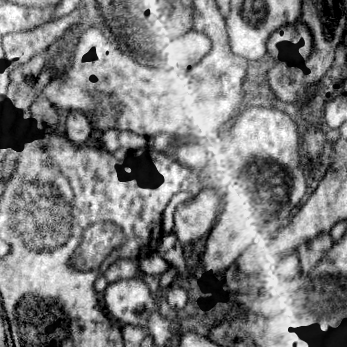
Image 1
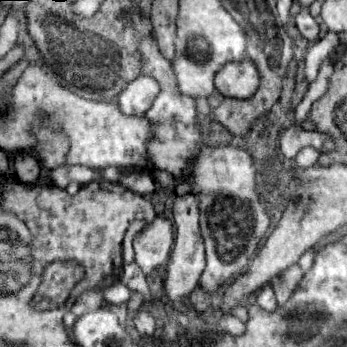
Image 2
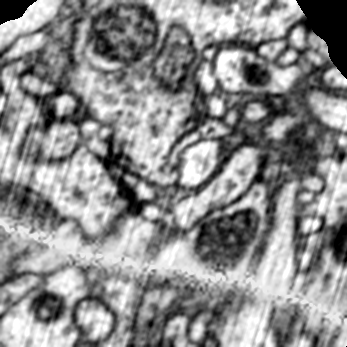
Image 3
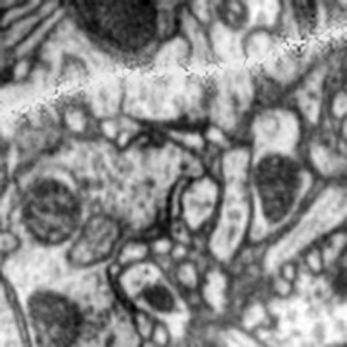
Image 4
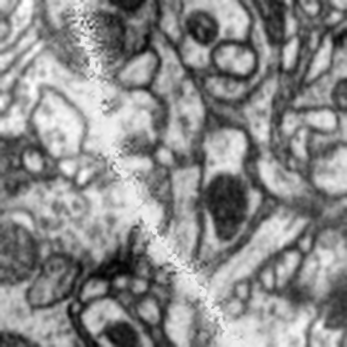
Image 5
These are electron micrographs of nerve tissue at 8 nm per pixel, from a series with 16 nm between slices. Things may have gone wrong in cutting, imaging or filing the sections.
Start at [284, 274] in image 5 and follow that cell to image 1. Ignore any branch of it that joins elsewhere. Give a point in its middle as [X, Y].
[311, 254]

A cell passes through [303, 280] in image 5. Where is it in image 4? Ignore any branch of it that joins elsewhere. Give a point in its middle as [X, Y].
[319, 313]

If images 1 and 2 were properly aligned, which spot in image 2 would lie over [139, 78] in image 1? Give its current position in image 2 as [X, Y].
[81, 112]

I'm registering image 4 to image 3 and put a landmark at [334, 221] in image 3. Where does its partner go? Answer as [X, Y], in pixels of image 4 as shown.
[323, 282]

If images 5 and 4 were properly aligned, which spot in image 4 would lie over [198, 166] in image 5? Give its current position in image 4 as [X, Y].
[248, 147]

